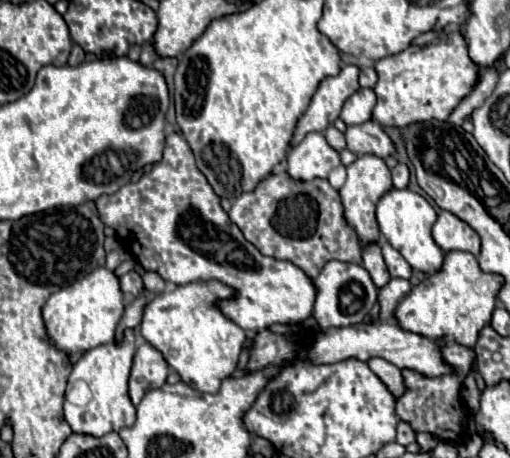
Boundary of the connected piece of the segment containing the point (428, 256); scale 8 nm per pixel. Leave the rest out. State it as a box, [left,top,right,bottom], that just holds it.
[376,188,444,274]

